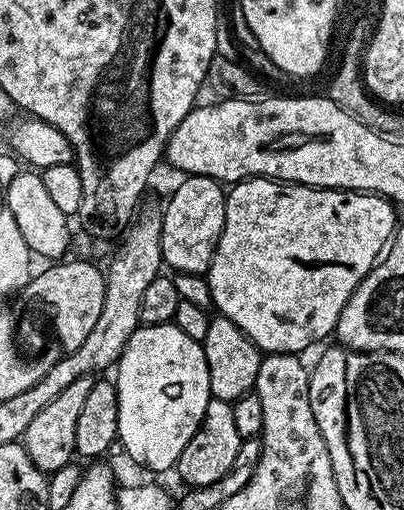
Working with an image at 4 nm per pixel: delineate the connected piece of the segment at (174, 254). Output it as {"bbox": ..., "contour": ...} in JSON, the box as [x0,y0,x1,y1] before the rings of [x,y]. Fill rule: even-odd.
{"bbox":[162,175,226,274],"contour":[[[188,175],[172,193],[162,212],[162,255],[164,265],[176,273],[207,274],[224,230],[226,189],[212,177]]]}

